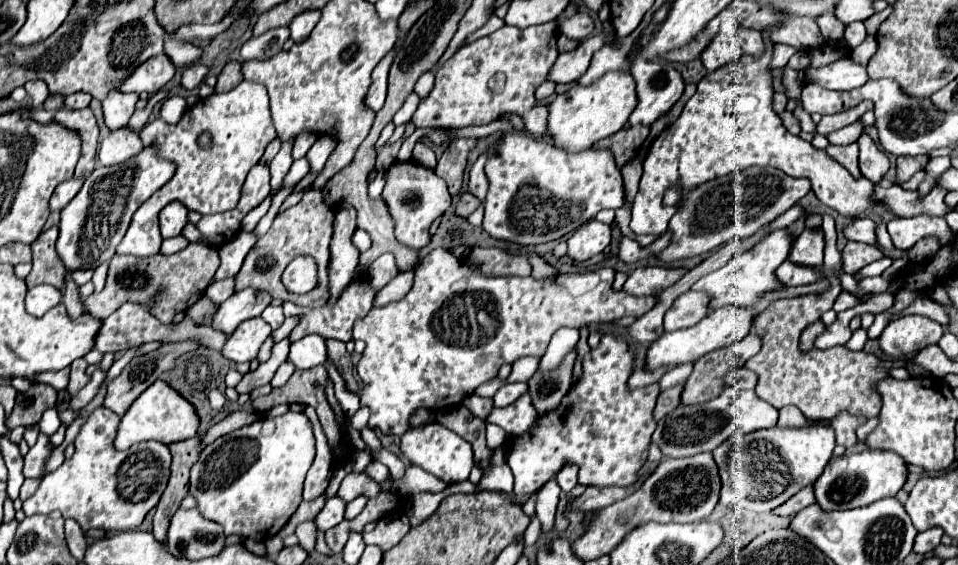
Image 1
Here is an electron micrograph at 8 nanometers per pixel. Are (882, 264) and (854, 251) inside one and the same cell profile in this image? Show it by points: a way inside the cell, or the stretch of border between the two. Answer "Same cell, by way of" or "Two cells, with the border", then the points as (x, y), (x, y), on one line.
Two cells, with the border (855, 274), (856, 270), (862, 269), (862, 266), (868, 265), (869, 263), (873, 263), (873, 261), (878, 261), (879, 259), (886, 257)

